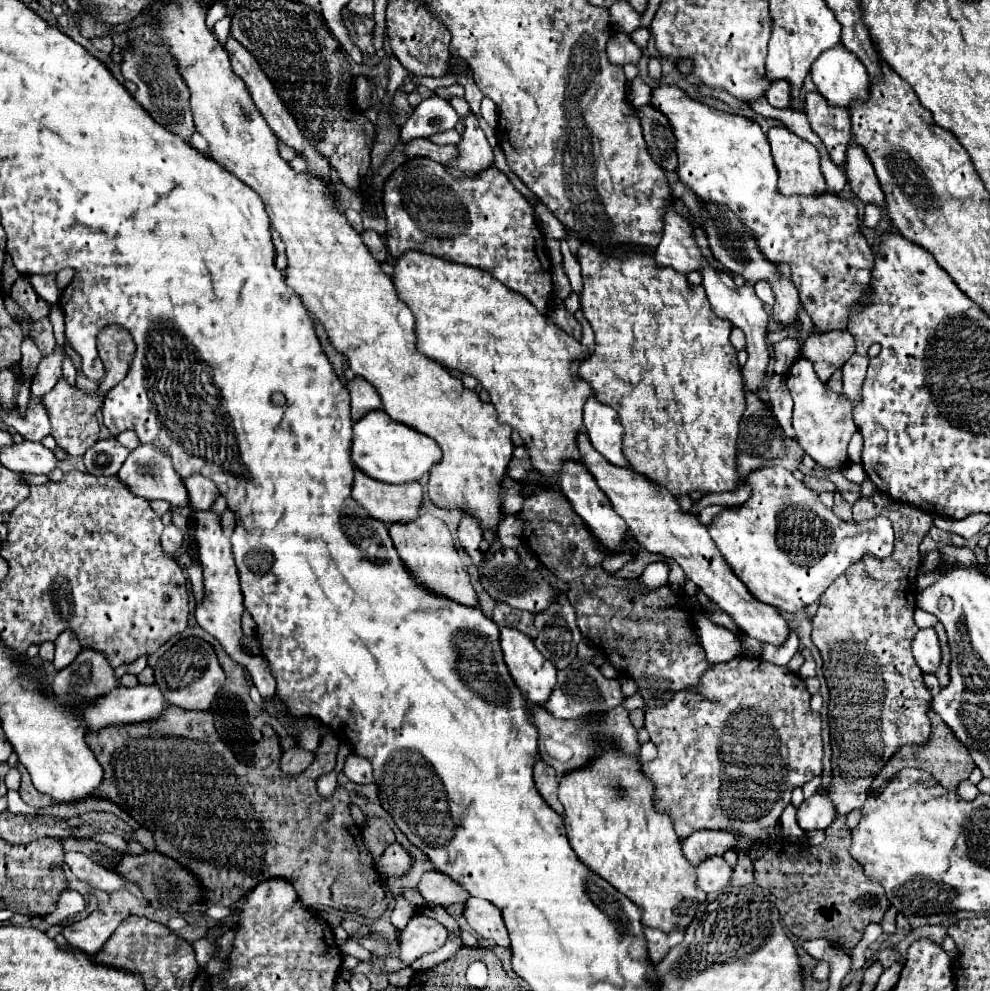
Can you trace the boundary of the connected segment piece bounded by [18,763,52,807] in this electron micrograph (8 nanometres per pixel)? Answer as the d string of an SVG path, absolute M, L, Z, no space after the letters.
M18 763L18 771L20 771L20 775L22 775L22 785L20 785L20 797L22 797L22 801L28 803L28 805L32 805L32 807L46 807L46 805L50 805L52 801L50 801L46 795L42 795L42 793L32 785L28 771L26 771L20 763Z

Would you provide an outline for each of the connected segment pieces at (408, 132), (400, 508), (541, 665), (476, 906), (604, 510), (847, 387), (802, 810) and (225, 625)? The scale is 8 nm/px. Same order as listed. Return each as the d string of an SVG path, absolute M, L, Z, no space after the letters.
M428 97L424 99L412 113L412 117L402 125L400 139L412 141L416 137L432 137L442 131L454 129L458 123L458 113L452 109L452 105L442 97Z
M356 469L352 499L366 509L366 513L384 523L416 519L422 505L422 485L418 481L406 485L388 485L364 475Z
M512 627L500 629L500 645L504 661L524 697L536 705L544 705L556 685L556 667L544 659L528 635L512 631Z
M468 899L464 903L464 919L474 929L476 935L494 941L500 947L510 945L502 915L492 903L488 903L484 899Z
M566 461L560 469L560 489L568 497L574 511L584 519L584 523L590 527L590 531L596 535L596 539L608 549L608 551L620 551L624 547L624 535L628 531L624 519L616 515L612 509L608 497L602 493L602 489L596 485L596 479L586 471L584 463L580 461Z
M854 355L844 367L842 367L842 383L844 383L844 389L842 389L842 395L850 401L852 407L858 405L860 401L860 391L862 391L862 383L864 383L864 377L866 377L866 357L860 357L860 355Z
M824 791L814 793L798 807L798 825L806 831L826 829L834 819L836 819L836 807Z
M198 511L194 513L196 521L196 545L198 545L198 561L202 563L204 569L204 589L206 597L204 601L196 607L196 621L210 633L214 635L224 651L238 661L244 669L248 669L254 687L260 691L264 699L272 699L276 695L276 681L270 675L268 663L262 661L262 657L248 655L240 643L242 637L242 627L240 627L240 617L244 611L242 605L242 591L240 591L240 581L238 581L238 571L236 565L232 563L232 545L230 541L222 535L220 529L220 517L214 511Z

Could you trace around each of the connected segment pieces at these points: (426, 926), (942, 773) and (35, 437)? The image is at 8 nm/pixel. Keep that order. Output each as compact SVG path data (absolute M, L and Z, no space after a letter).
M418 911L402 931L400 957L406 963L412 963L414 959L426 953L438 951L446 943L446 939L448 939L448 929L436 919Z
M930 707L928 709L928 717L932 721L932 733L928 737L928 741L924 745L904 745L900 747L892 757L890 761L884 765L884 769L876 775L876 779L872 781L872 791L880 789L888 779L892 779L898 771L902 771L904 767L918 767L918 769L924 769L928 771L930 775L934 775L936 781L940 781L940 785L944 785L948 791L954 791L956 785L964 779L970 777L972 769L974 769L974 763L972 763L972 757L968 755L966 747L952 735L950 727L936 715L936 711Z
M42 399L28 401L24 421L6 417L6 423L12 425L16 429L16 433L20 433L28 441L42 441L46 435L50 435L50 429L52 429L50 415L48 415L48 409L44 407Z

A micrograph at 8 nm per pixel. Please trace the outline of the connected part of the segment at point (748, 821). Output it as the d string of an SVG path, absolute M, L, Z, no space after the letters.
M734 657L726 663L718 663L714 669L710 669L702 675L698 685L684 689L684 691L676 691L672 695L672 699L660 707L646 709L646 729L650 733L652 743L658 747L658 757L650 763L644 763L642 769L654 781L658 807L672 815L676 835L680 839L684 839L700 829L716 829L716 831L730 831L732 835L746 837L750 841L766 841L774 833L776 823L780 823L782 811L790 805L792 789L802 787L806 781L810 781L812 777L822 773L822 759L824 759L822 719L820 719L820 713L814 713L810 709L810 695L808 695L804 683L792 671L788 671L788 667L772 665L760 657Z

